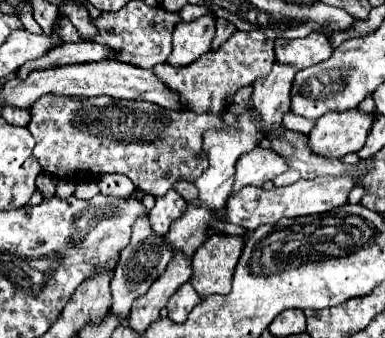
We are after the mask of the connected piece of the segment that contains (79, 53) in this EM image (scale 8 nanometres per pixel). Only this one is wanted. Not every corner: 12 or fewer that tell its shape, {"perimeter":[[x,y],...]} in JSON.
{"perimeter":[[96,42],[62,44],[20,66],[32,70],[110,60],[108,46]]}

